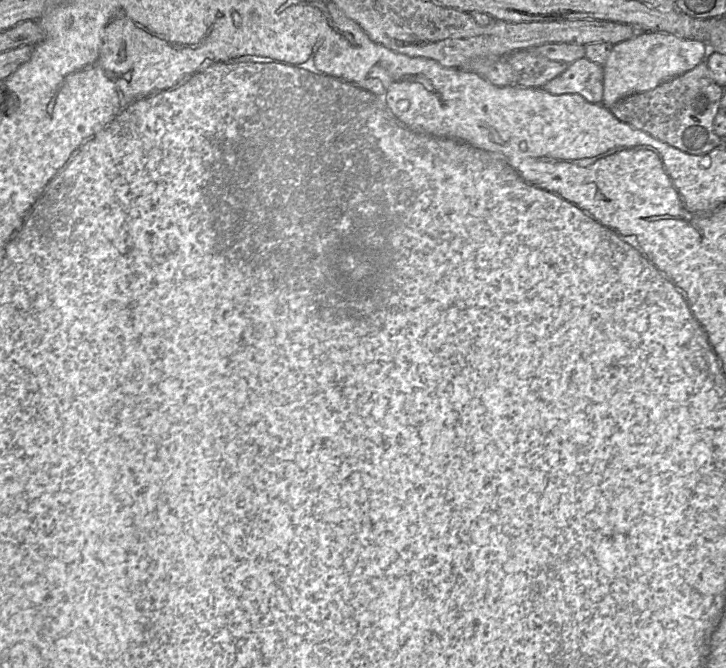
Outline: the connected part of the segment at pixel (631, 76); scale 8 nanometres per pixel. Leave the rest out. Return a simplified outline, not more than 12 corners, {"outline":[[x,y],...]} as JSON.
{"outline":[[670,33],[619,42],[604,107],[694,69],[707,46]]}

